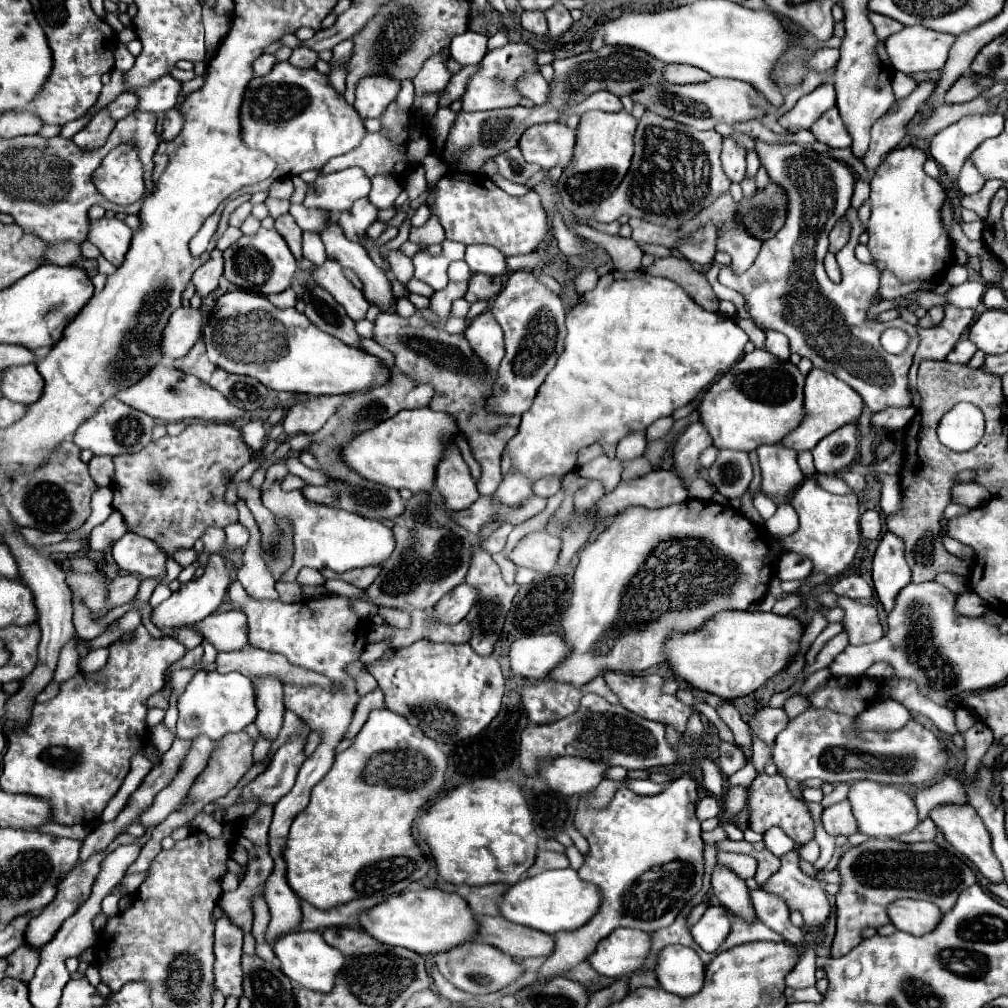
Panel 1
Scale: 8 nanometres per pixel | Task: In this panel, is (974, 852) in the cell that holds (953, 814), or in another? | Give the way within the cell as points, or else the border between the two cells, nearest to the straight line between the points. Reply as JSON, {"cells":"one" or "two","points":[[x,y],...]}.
{"cells":"one","points":[[967,831]]}

